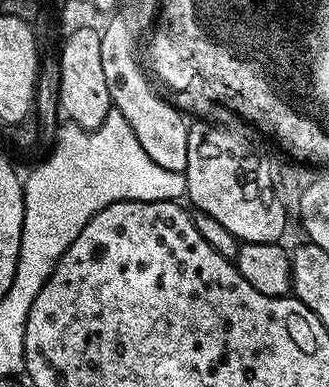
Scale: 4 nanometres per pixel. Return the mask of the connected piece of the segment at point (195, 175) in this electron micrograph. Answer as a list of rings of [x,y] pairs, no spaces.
[[[236,116],[217,124],[217,129],[203,126],[203,122],[196,121],[188,129],[186,169],[183,171],[187,202],[192,202],[196,211],[214,217],[214,221],[230,229],[241,243],[280,243],[288,227],[288,211],[268,180],[274,175],[273,160],[261,155],[261,147],[247,138],[249,130]]]

